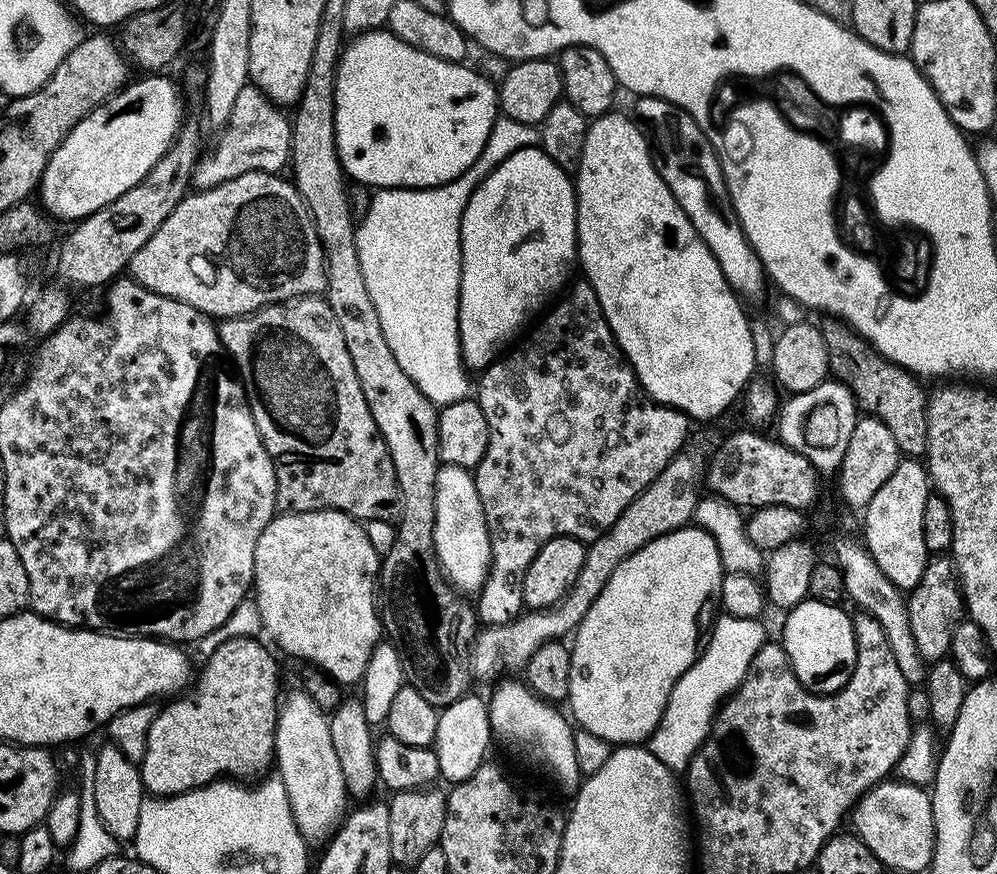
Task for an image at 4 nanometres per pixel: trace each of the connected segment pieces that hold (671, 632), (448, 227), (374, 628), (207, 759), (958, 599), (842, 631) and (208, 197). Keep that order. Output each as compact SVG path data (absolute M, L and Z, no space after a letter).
M695 526L679 528L646 546L642 546L642 550L630 554L630 558L622 561L618 570L614 570L614 574L610 574L610 582L606 582L602 594L598 594L598 598L590 606L590 610L586 610L586 618L582 618L579 628L574 633L576 641L571 641L570 644L572 661L570 662L570 686L568 687L566 704L567 707L572 707L571 719L577 725L580 723L579 727L583 731L589 732L591 736L607 740L612 746L632 746L637 742L647 741L651 737L660 724L664 707L670 698L670 690L676 685L678 678L682 678L682 674L686 674L686 670L690 670L690 666L696 660L698 649L702 644L702 636L700 640L700 615L703 614L704 607L711 600L713 603L719 597L720 583L724 574L725 570L720 561L718 546L714 542L714 538L710 538L710 534L706 534L706 530Z
M497 115L482 154L461 176L436 188L379 189L363 222L357 225L359 265L386 342L402 370L437 406L458 402L469 395L469 373L460 356L458 334L464 207L473 190L510 154L537 147L539 143L537 125Z
M327 508L326 511L289 512L274 516L267 524L266 529L262 530L262 534L258 538L258 545L255 547L254 599L259 610L259 622L263 631L266 634L268 632L286 653L306 660L304 662L322 670L335 683L342 686L359 683L365 674L365 668L373 648L382 638L382 625L376 601L376 579L381 563L381 555L378 555L372 547L365 525L342 511Z
M251 636L234 637L233 640L223 642L220 646L218 646L216 652L213 653L212 656L207 657L207 659L203 661L204 669L201 670L200 677L198 677L196 680L196 685L194 685L195 680L194 683L191 685L191 688L193 687L192 693L190 693L189 696L181 695L179 698L176 698L176 699L181 698L181 700L176 700L173 702L173 704L166 705L165 708L162 709L161 712L158 713L157 716L153 718L153 720L151 718L150 723L147 725L147 731L144 738L144 753L142 755L142 759L139 761L138 767L140 769L141 781L143 782L145 789L147 789L147 791L151 793L153 797L167 798L169 796L178 796L180 795L181 792L191 792L193 788L202 788L204 787L205 784L211 784L213 780L218 780L221 778L240 778L236 776L252 776L255 774L255 772L262 771L263 768L266 767L268 763L269 765L273 763L274 760L273 748L275 746L275 730L276 730L276 720L277 720L277 711L278 711L278 698L276 700L276 668L274 665L272 665L271 654L268 653L267 650L264 649L263 646L259 644L259 642L260 642L259 639L253 638Z
M936 556L929 561L918 586L909 591L906 603L911 634L925 663L933 664L945 659L952 647L954 632L966 614L955 565L949 557Z
M806 599L802 601L798 606L787 609L786 615L788 616L784 620L784 652L788 655L787 667L790 669L792 667L792 672L796 677L794 677L795 683L799 685L805 693L808 694L831 694L833 692L838 692L840 689L844 688L848 684L849 678L852 677L852 671L856 665L856 639L854 638L854 630L852 629L852 616L849 613L844 613L841 605L839 603L828 603L826 601L820 601L816 599Z
M251 172L242 174L230 182L222 182L213 188L196 190L185 196L182 202L178 202L178 206L174 206L174 210L170 210L170 218L166 218L166 222L162 222L162 226L154 230L150 242L146 242L146 246L142 246L142 250L138 250L138 254L134 254L134 258L128 263L127 271L131 279L136 280L143 288L149 288L152 292L169 296L178 302L186 302L186 306L194 306L199 312L213 318L249 316L251 312L271 304L282 304L286 300L296 300L300 296L323 293L328 283L328 275L324 269L324 251L322 242L318 238L318 230L295 183L288 178L283 180L282 177L283 175L271 172Z

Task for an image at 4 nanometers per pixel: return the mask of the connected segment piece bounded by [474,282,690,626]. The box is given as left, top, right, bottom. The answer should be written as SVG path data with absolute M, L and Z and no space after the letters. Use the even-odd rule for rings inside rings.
M587 282L579 283L571 285L571 288L573 287L572 293L545 318L541 328L533 330L532 337L521 348L514 349L515 347L513 347L507 354L501 355L495 360L489 368L483 369L479 373L480 389L477 392L475 389L474 396L482 406L482 414L486 414L486 426L490 430L486 454L482 458L482 462L478 462L478 466L474 469L478 496L481 498L482 510L485 511L485 522L492 547L492 561L488 568L488 576L485 578L483 588L480 589L474 600L474 611L479 623L484 626L508 624L521 615L524 603L522 598L524 571L528 569L530 562L534 562L538 550L545 542L555 536L573 536L576 540L585 542L598 539L602 533L610 530L610 526L614 526L614 522L618 522L622 510L626 510L626 506L630 506L630 502L634 502L634 498L638 494L642 494L642 490L646 490L646 486L650 486L650 482L654 482L654 478L658 478L658 474L662 474L662 470L666 470L668 463L682 451L686 444L684 439L688 436L689 417L677 408L668 408L665 404L657 404L645 392L638 382L635 370L626 363L620 347L616 345L614 334L602 314L598 294Z

